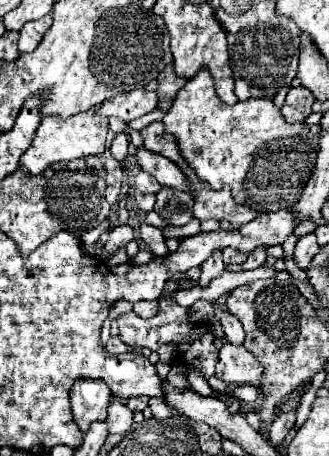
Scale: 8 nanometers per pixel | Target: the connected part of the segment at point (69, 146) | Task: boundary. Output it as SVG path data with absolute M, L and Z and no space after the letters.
M95 109L71 115L67 119L43 117L43 121L41 121L37 133L35 133L35 139L33 139L31 147L23 153L19 165L29 169L31 175L39 175L51 163L57 163L57 161L71 161L71 159L77 159L77 157L101 155L105 151L107 131L109 131L109 119L97 117Z

